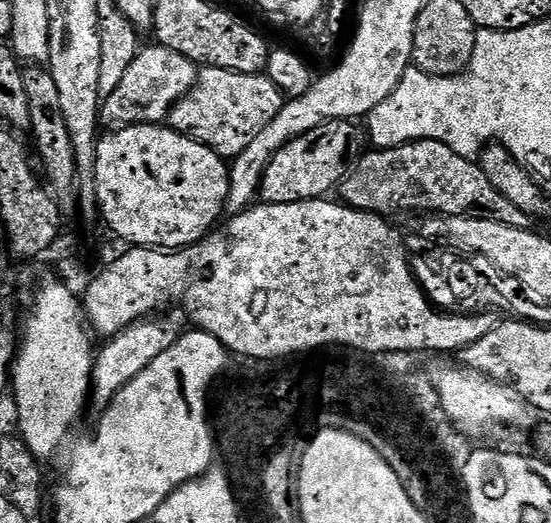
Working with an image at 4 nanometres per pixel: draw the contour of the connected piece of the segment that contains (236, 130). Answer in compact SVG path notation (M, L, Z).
M207 66L198 73L188 94L173 105L167 122L177 132L209 146L224 160L232 160L275 120L282 105L281 89L264 73L240 74Z

